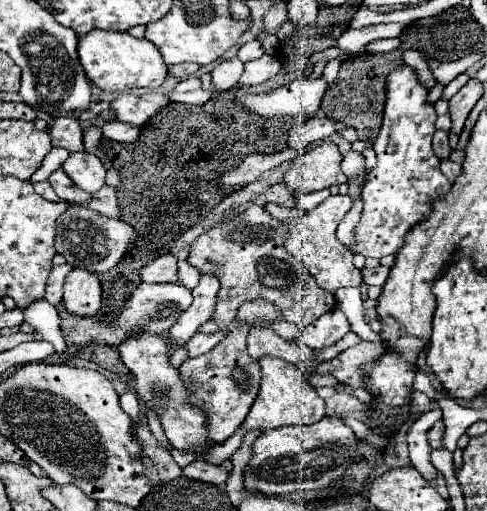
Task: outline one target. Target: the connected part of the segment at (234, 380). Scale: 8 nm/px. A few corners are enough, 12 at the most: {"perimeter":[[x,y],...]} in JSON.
{"perimeter":[[264,299],[244,301],[242,325],[180,365],[188,401],[224,443],[258,395],[248,353],[252,325],[282,319]]}

